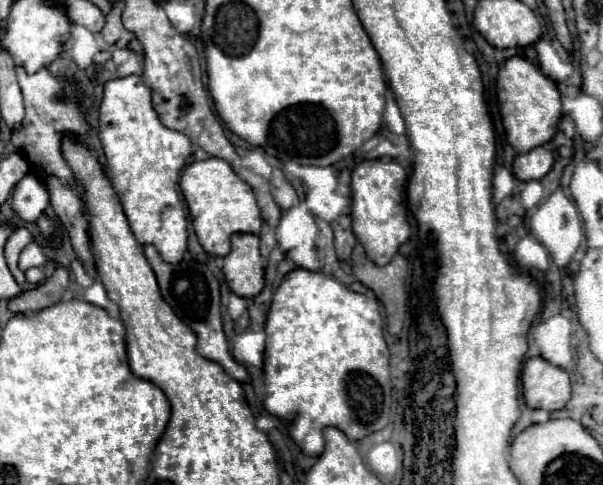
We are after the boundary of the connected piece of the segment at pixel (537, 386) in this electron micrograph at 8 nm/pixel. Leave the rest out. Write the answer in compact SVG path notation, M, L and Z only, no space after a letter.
M531 357L523 367L523 397L527 407L557 411L563 409L571 397L569 375L543 357Z

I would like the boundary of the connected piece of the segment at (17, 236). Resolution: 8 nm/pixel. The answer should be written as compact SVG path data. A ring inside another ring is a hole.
M19 227L17 231L13 231L13 235L7 239L5 243L5 259L7 259L7 265L11 269L11 273L15 277L15 280L23 285L26 282L24 273L18 267L19 253L31 243L31 233L25 229L25 227Z

